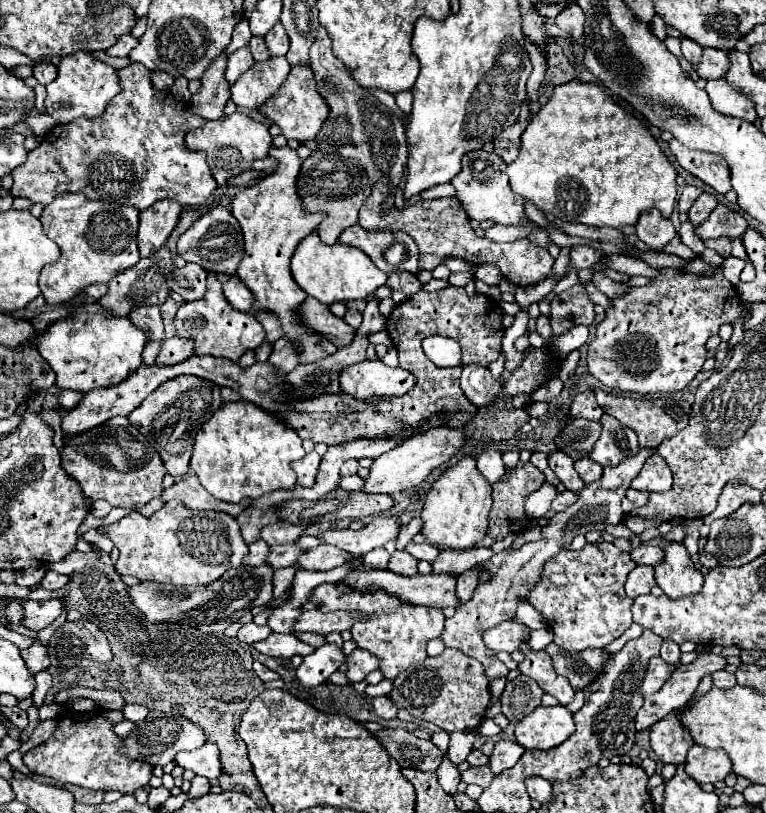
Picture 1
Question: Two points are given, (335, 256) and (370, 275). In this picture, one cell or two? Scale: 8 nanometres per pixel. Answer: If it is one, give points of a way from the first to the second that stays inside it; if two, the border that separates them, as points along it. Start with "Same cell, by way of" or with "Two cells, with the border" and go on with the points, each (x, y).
Same cell, by way of (353, 267)

